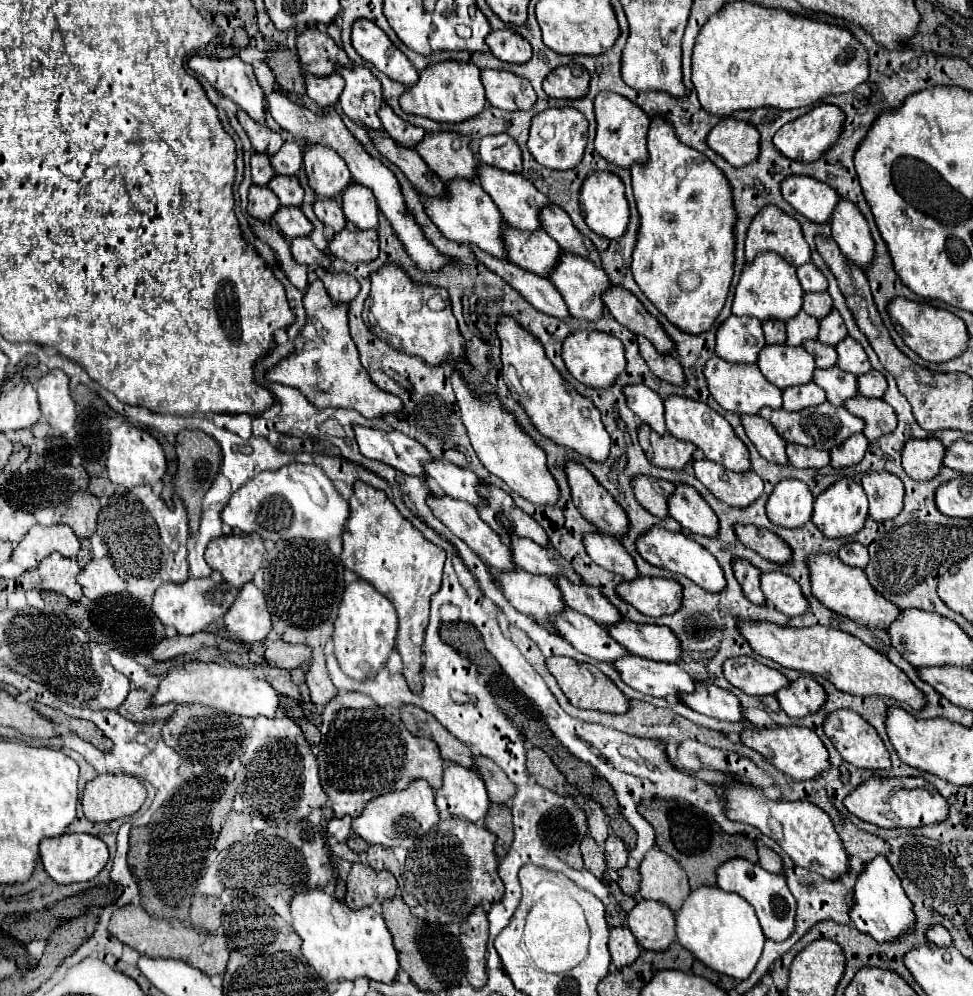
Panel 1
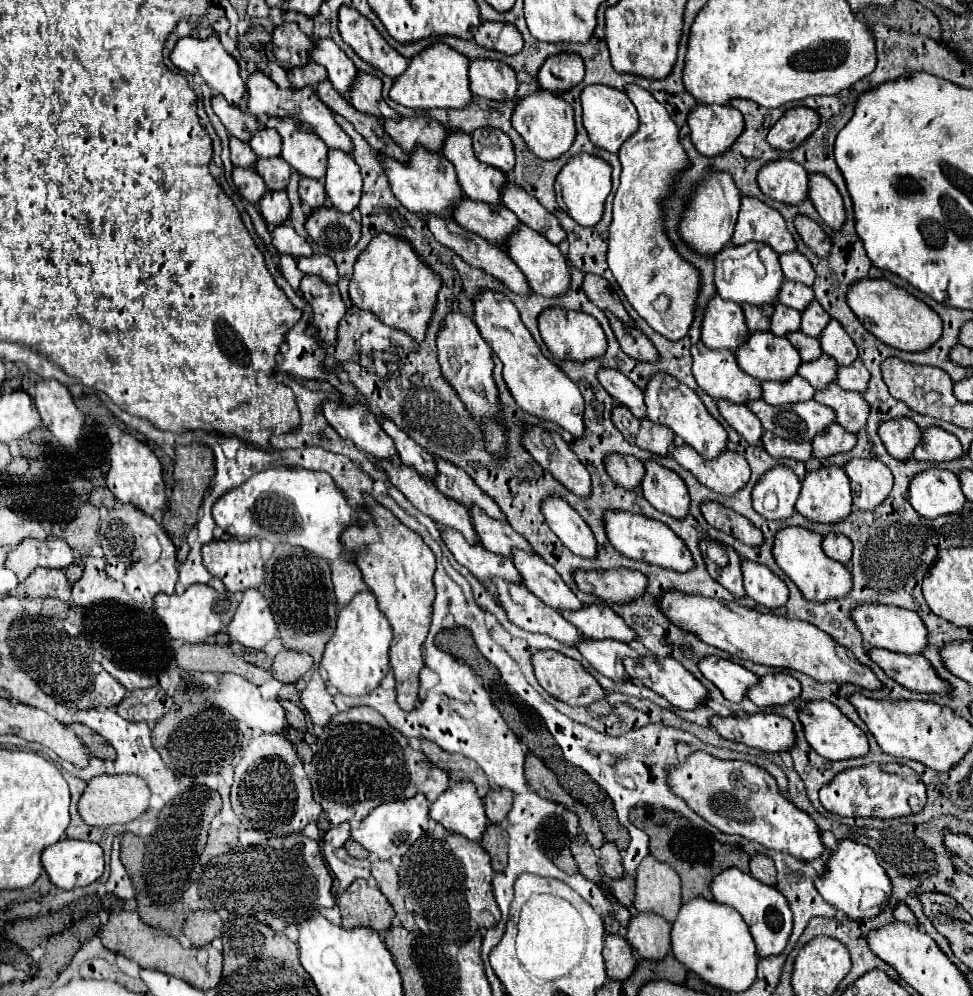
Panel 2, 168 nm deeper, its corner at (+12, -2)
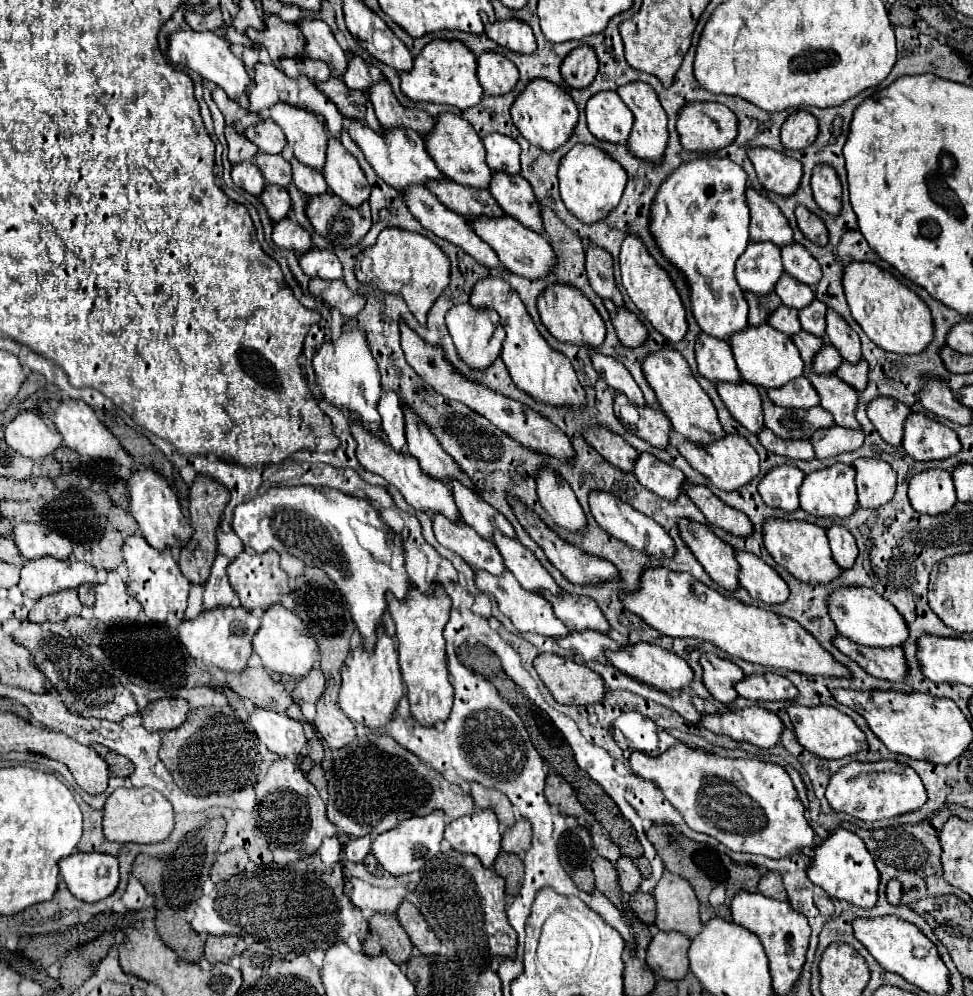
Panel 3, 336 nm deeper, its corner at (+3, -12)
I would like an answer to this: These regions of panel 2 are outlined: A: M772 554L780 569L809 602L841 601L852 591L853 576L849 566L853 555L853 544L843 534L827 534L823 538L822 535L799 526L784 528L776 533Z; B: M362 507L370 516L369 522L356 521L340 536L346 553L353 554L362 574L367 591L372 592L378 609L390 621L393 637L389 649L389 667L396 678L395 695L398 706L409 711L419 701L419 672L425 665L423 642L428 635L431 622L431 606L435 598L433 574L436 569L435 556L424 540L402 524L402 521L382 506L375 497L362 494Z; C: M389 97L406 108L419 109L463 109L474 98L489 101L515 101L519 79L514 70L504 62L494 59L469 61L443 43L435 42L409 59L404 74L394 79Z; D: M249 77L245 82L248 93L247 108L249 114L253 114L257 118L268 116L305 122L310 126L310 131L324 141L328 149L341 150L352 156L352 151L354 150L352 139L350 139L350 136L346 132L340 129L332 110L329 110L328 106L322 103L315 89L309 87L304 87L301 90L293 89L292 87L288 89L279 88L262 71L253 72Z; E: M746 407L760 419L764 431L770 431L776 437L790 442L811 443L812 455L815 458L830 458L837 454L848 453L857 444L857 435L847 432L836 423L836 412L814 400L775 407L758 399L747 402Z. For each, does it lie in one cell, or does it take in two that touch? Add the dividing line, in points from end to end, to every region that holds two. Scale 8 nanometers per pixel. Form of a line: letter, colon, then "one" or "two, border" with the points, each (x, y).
A: two, border (823, 538), (821, 541), (823, 551), (832, 559), (848, 566)
B: one
C: two, border (470, 61), (468, 65), (468, 87), (474, 97)
D: one
E: two, border (835, 423), (832, 423), (822, 432), (818, 433), (811, 442)

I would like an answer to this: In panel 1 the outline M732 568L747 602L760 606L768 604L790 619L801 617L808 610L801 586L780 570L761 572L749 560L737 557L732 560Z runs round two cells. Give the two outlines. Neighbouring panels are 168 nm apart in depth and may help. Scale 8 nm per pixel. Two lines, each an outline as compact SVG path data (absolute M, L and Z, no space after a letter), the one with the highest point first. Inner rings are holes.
M737 557L732 560L732 568L734 570L733 575L736 577L738 583L740 583L747 602L760 606L767 605L764 593L760 589L761 570L757 566L753 566L749 560Z
M780 570L761 572L760 589L768 605L790 619L801 617L808 610L809 605L801 586Z

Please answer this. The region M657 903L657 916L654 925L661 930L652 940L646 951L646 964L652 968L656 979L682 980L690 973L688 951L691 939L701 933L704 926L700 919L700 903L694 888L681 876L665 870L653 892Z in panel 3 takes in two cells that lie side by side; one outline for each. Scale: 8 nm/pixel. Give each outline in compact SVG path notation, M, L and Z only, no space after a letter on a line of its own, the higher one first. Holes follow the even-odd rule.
M665 870L653 892L657 903L654 925L663 932L680 932L695 938L704 926L694 888L681 876Z
M660 931L646 951L646 964L652 968L656 979L682 980L690 973L688 951L691 939L680 932Z

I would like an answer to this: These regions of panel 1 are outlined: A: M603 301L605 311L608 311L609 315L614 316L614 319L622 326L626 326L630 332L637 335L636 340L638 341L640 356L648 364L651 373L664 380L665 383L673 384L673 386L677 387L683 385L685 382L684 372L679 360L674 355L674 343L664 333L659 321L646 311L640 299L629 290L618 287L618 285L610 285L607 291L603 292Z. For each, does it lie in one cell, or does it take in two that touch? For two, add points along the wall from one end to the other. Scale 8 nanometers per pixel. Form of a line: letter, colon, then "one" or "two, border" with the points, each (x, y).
A: two, border (637, 335), (643, 335), (662, 353), (673, 354)

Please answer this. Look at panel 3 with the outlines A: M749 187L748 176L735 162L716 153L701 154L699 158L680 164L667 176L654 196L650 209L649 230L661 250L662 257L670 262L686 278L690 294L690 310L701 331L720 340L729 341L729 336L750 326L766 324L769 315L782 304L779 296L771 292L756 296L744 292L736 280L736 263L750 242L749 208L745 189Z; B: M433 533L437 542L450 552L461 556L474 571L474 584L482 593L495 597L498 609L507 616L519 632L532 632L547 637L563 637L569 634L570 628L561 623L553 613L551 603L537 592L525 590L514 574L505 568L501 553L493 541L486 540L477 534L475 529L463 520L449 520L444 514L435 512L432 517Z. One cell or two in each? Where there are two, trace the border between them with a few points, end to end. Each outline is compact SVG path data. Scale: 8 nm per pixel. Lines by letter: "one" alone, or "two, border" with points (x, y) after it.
A: two, border (744, 293), (747, 303), (748, 324)
B: two, border (473, 570), (481, 568), (494, 575), (498, 575), (505, 570)

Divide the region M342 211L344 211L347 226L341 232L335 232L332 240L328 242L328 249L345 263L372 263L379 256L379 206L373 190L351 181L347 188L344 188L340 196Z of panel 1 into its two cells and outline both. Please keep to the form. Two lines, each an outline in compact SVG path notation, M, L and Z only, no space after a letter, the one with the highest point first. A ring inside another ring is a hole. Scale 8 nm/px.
M351 181L340 196L342 211L347 223L361 231L377 229L379 224L379 206L373 190Z
M352 223L341 232L335 232L328 242L328 249L345 263L372 263L379 256L379 236L377 229L361 231Z

